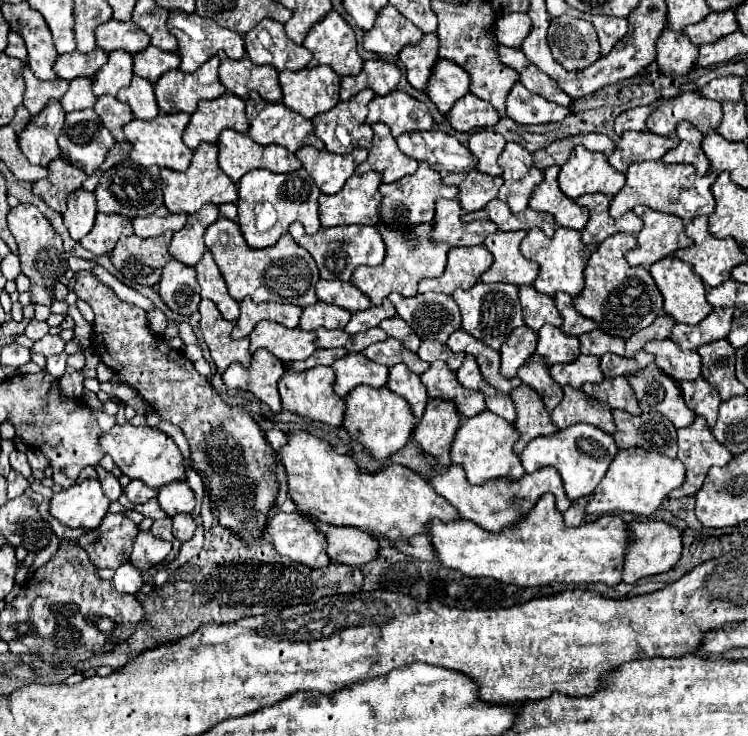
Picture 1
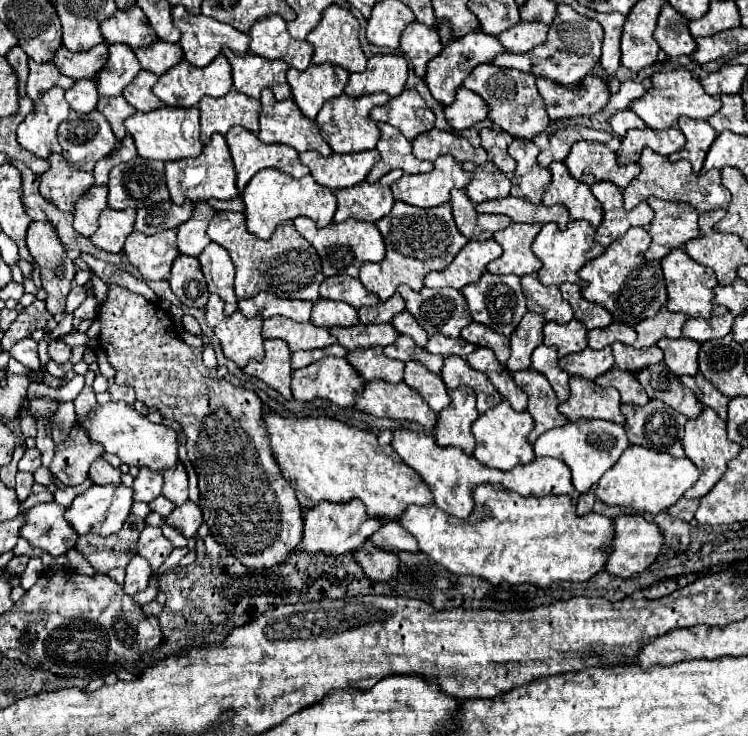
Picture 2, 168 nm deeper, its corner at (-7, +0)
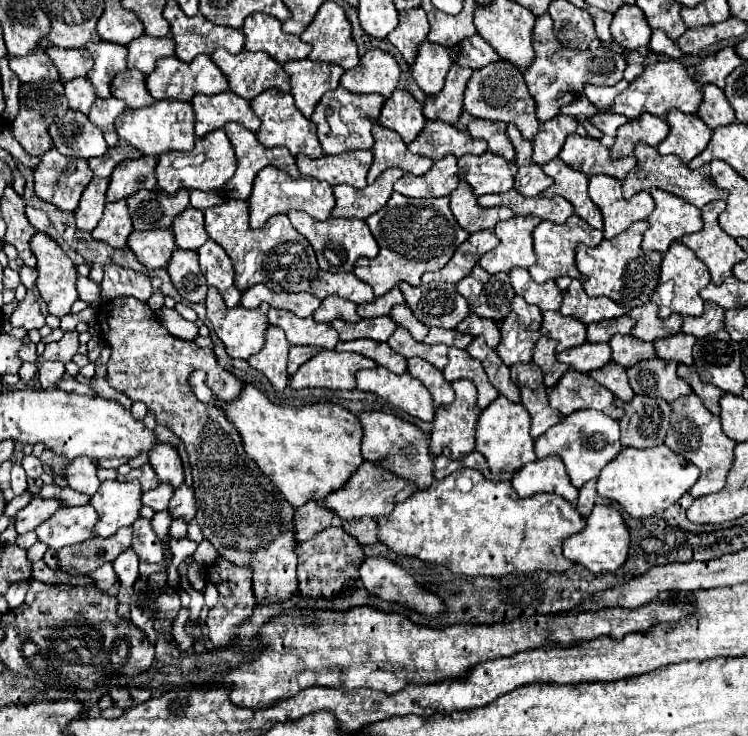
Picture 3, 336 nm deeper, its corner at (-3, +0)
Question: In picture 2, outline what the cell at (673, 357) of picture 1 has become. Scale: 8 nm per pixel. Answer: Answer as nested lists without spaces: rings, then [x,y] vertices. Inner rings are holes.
[[[679,337],[679,339],[659,339],[657,347],[665,353],[665,365],[681,375],[695,375],[699,371],[697,367],[697,351],[699,351],[699,343],[691,341],[687,337]]]

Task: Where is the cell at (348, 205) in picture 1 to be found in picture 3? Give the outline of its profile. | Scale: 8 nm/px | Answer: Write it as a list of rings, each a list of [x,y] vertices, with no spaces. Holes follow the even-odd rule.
[[[387,169],[383,171],[373,185],[367,185],[365,189],[355,189],[349,185],[335,185],[335,207],[333,217],[345,217],[345,219],[367,219],[369,215],[377,213],[387,199],[393,193],[393,183],[403,175],[401,169]]]

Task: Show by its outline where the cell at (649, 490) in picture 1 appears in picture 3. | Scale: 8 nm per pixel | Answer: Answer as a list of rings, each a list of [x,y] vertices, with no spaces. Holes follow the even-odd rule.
[[[667,445],[651,449],[623,447],[621,453],[609,461],[597,479],[597,493],[605,499],[617,501],[625,511],[635,517],[661,515],[669,505],[673,505],[683,493],[687,493],[699,479],[699,467],[687,461],[683,455],[673,453]]]

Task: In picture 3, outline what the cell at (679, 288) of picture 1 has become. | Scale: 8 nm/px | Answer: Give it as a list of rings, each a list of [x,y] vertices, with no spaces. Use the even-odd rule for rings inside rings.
[[[673,241],[671,247],[667,249],[667,253],[663,255],[663,263],[661,263],[661,277],[659,277],[659,285],[651,297],[651,301],[655,305],[659,305],[659,317],[667,319],[671,313],[679,313],[683,317],[687,315],[701,315],[705,311],[705,301],[699,297],[699,291],[703,287],[707,287],[711,283],[709,271],[703,265],[703,261],[699,261],[691,249],[687,249],[681,241]]]

